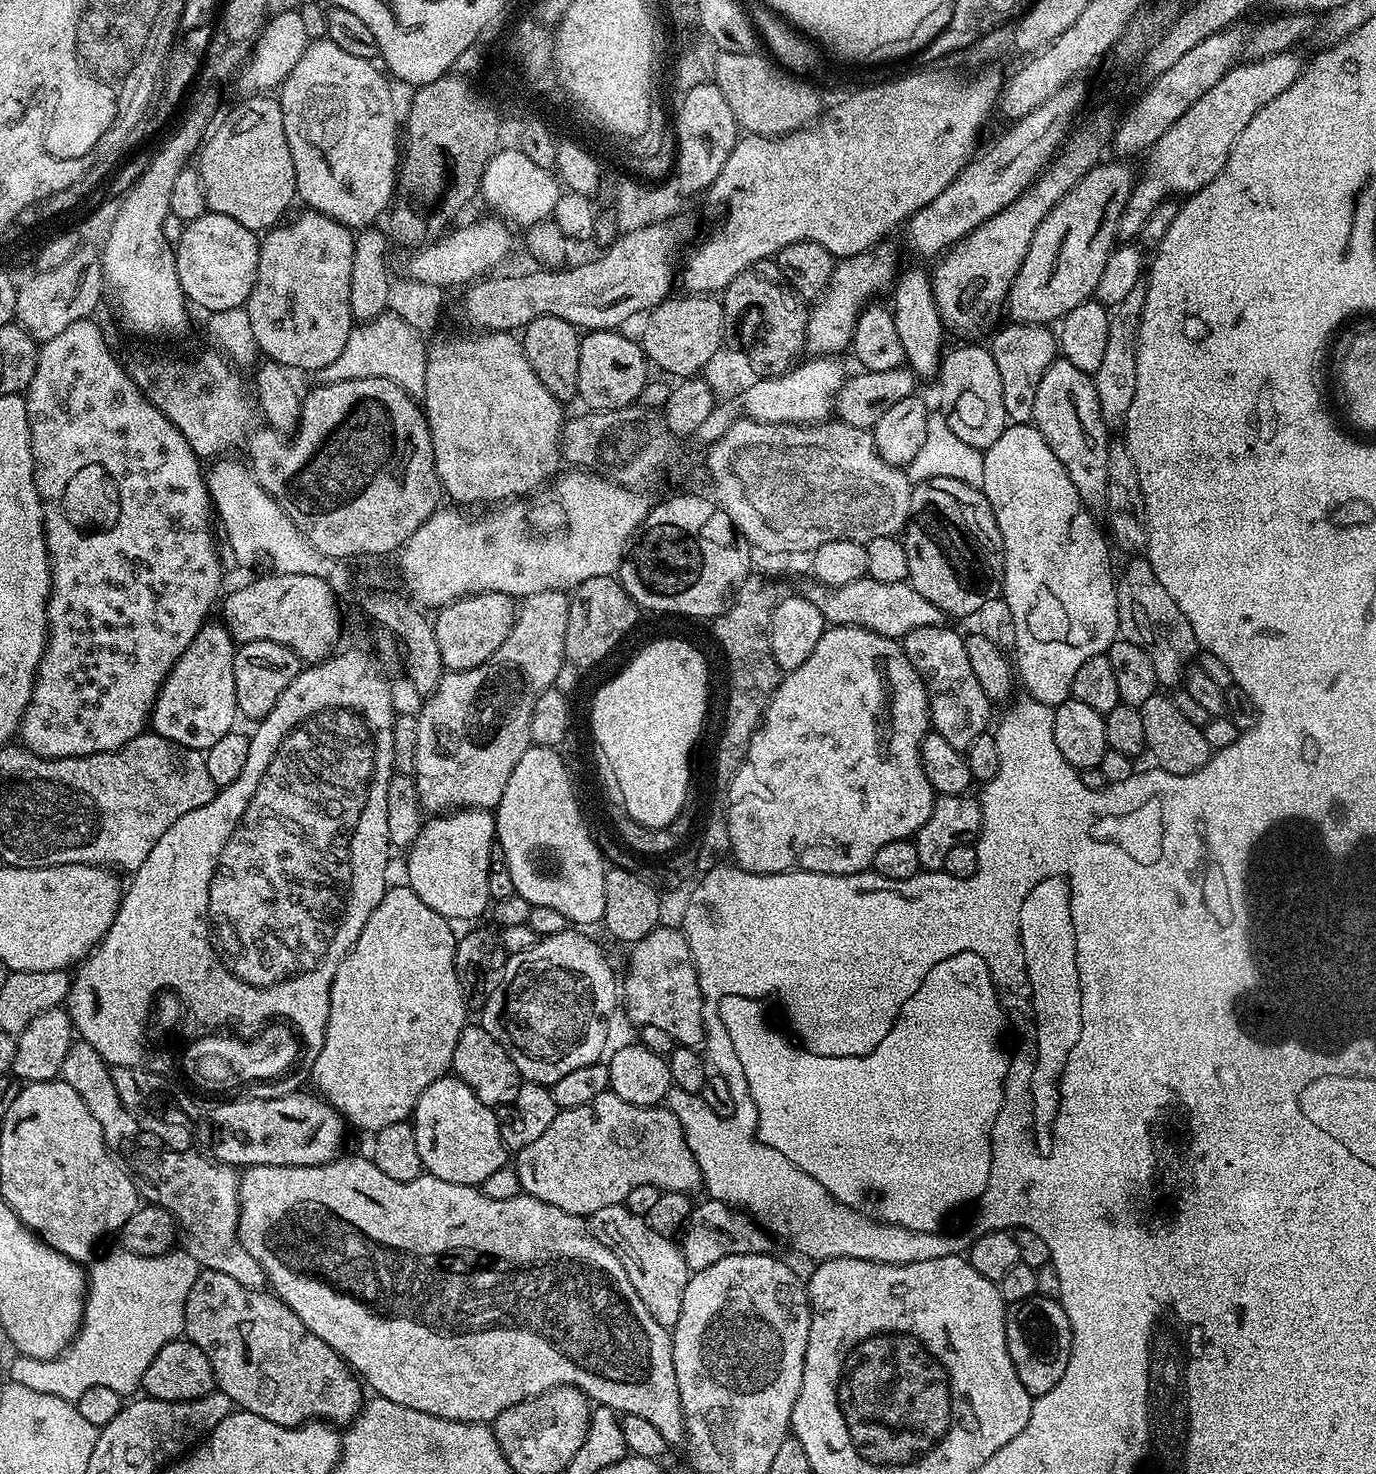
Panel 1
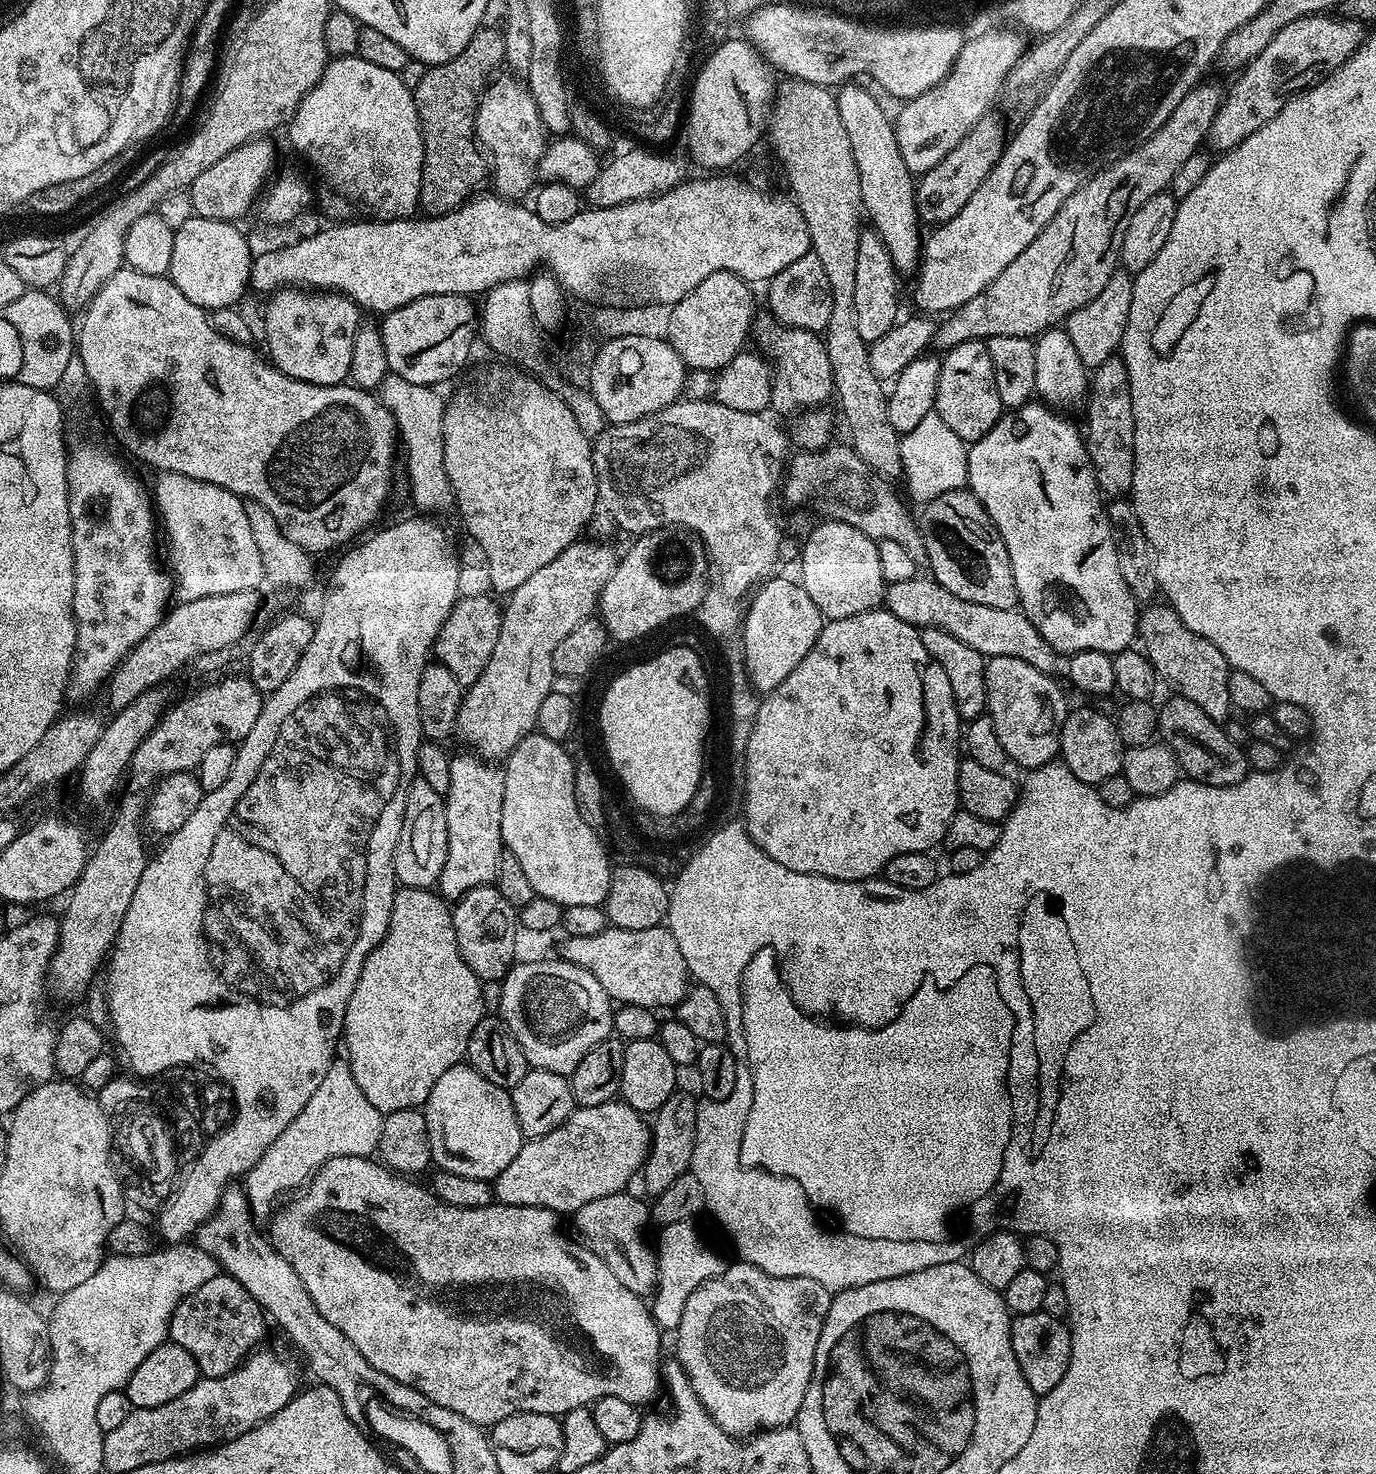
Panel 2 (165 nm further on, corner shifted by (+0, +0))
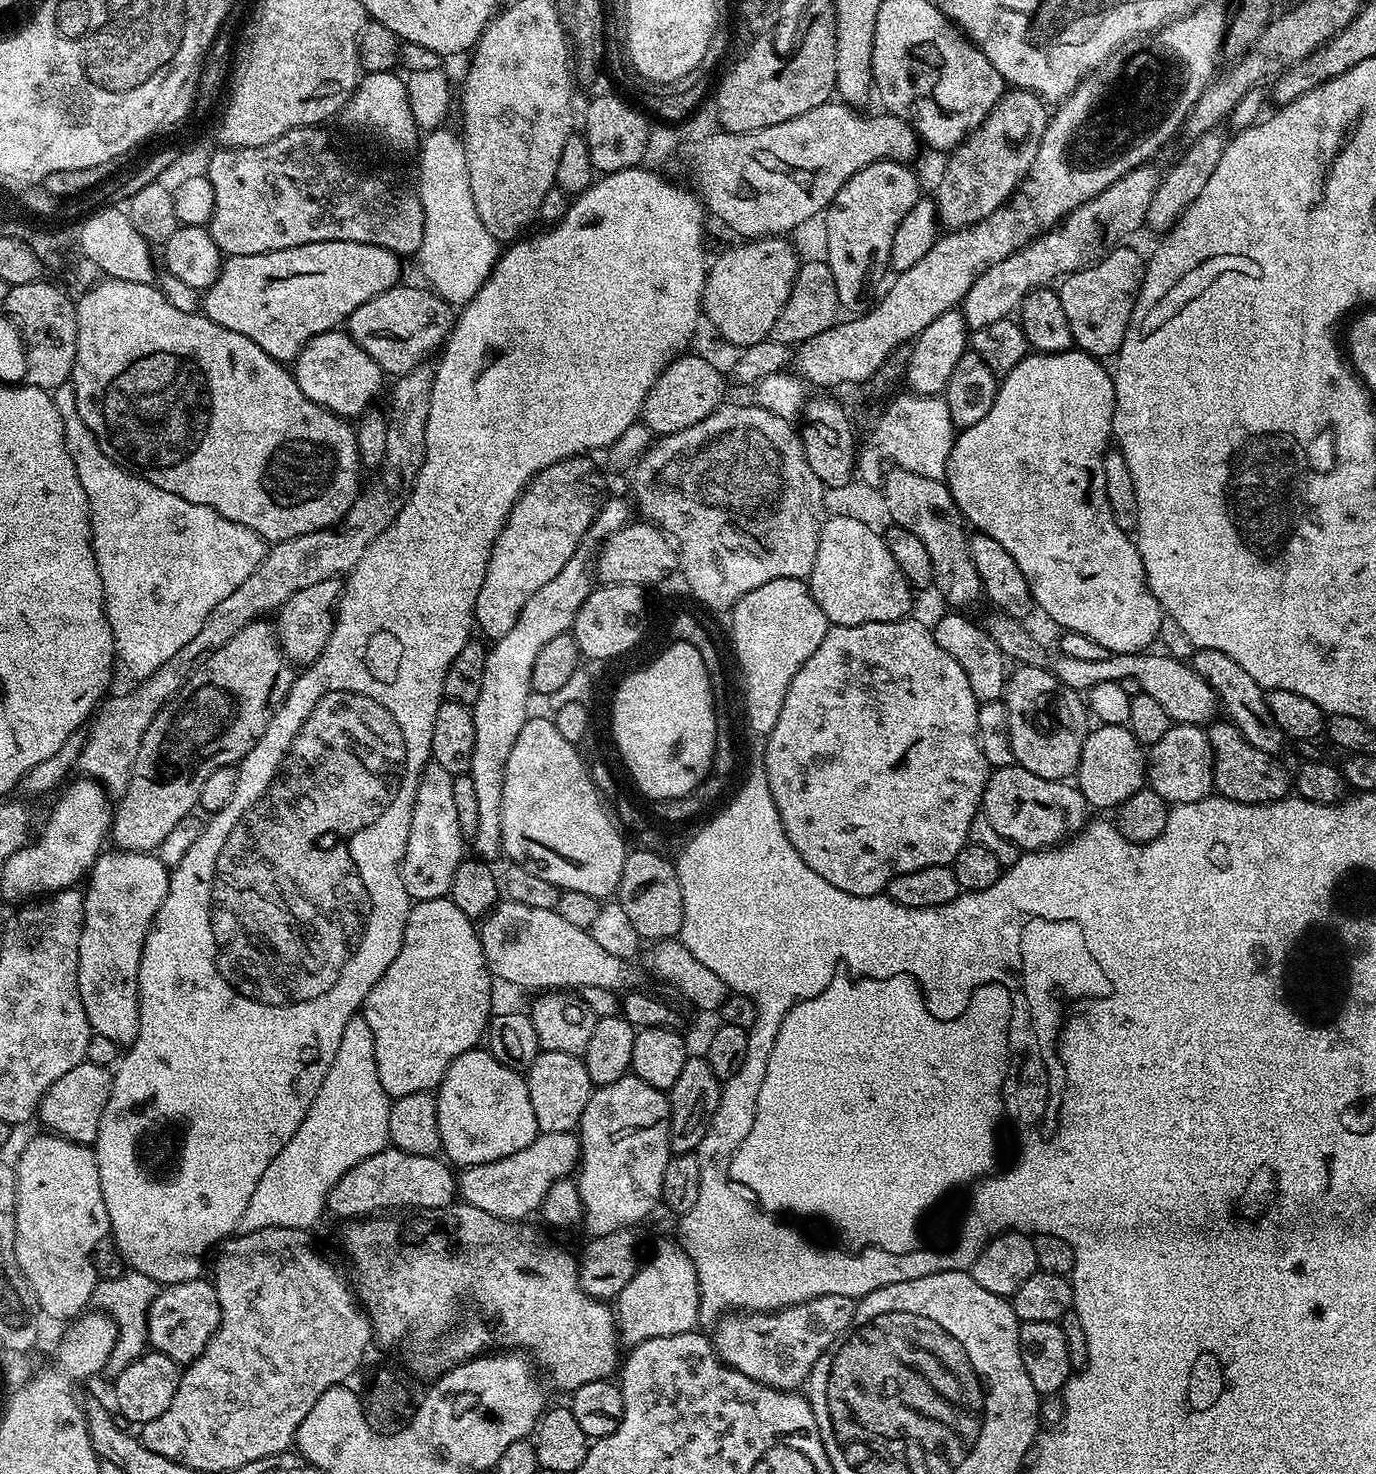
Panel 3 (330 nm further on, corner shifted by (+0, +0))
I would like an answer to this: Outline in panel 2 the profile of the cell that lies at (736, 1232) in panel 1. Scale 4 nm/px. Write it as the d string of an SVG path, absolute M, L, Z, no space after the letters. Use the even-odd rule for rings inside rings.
M691 1220L665 1224L659 1229L660 1245L655 1245L658 1278L650 1296L650 1311L661 1330L675 1330L682 1322L682 1310L686 1310L686 1298L702 1282L713 1280L726 1267L723 1260L706 1241L700 1237L697 1225Z

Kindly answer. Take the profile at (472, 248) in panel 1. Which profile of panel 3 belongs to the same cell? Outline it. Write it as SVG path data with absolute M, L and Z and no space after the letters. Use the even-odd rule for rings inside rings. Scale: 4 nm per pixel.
M333 240L330 242L310 242L302 246L290 246L286 250L274 250L266 254L230 256L221 263L218 278L203 293L202 312L218 326L226 326L226 330L234 330L234 334L246 334L246 338L250 338L250 342L262 346L262 350L266 354L270 354L270 358L281 362L292 362L295 361L297 354L304 349L306 342L312 336L339 329L347 321L348 316L354 314L354 310L358 310L358 306L362 306L362 302L370 302L370 298L374 298L401 283L400 264L402 264L401 257L382 246L370 246L362 242L334 242Z

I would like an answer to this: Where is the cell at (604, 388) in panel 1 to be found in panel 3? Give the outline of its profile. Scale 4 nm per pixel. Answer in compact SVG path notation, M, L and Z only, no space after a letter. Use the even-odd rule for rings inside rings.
M681 354L671 364L667 364L663 374L648 391L642 422L657 437L686 430L694 426L694 422L702 422L702 418L706 418L725 403L723 374L706 357L688 355Z

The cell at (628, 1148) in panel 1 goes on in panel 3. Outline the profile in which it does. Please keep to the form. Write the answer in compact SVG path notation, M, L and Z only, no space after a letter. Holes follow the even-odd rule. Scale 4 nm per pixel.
M575 1131L540 1132L534 1142L526 1146L526 1150L510 1154L510 1158L461 1167L458 1172L458 1196L463 1203L486 1210L486 1214L520 1222L531 1212L539 1213L546 1190L550 1190L554 1182L571 1177L579 1163L580 1137Z

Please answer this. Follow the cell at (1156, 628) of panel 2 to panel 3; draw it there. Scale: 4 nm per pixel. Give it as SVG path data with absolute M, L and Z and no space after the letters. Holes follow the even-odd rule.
M1201 648L1193 651L1190 663L1192 669L1216 691L1216 699L1222 705L1223 715L1235 724L1246 742L1266 754L1279 757L1284 744L1286 745L1286 737L1278 722L1274 722L1274 714L1270 714L1270 708L1266 706L1265 689L1261 688L1258 682L1254 682L1254 678L1250 678L1250 674L1246 674L1246 670L1242 670L1242 666L1234 662L1234 658L1226 658L1222 650Z

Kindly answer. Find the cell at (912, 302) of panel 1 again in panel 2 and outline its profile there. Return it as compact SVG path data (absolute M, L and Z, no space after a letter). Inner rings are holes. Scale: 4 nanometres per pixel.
M848 82L836 92L838 114L842 114L842 126L846 126L846 138L850 138L850 150L854 153L854 162L858 162L858 182L862 182L862 202L864 212L872 219L874 230L879 233L884 245L890 250L897 273L915 273L920 266L922 255L922 221L916 209L916 186L914 174L902 162L902 150L898 150L898 138L891 115L884 113L882 105L876 101L872 92L867 92L860 82Z

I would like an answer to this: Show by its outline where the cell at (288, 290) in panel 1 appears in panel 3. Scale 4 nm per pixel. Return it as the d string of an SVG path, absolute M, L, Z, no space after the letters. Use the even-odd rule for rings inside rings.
M344 330L312 336L295 358L294 375L302 394L306 394L310 402L345 418L359 418L371 409L372 399L383 390L386 380L378 362L374 362L374 358Z

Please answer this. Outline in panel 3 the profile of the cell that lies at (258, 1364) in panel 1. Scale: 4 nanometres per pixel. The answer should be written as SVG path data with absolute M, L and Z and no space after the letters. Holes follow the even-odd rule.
M201 1278L161 1287L148 1311L148 1343L151 1351L166 1354L176 1364L187 1366L206 1350L220 1325L220 1306L215 1283Z

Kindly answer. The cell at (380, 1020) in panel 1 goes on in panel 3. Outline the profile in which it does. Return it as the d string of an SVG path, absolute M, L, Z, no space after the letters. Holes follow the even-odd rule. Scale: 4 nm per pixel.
M451 898L415 901L408 909L402 950L398 950L398 958L394 958L394 962L390 962L390 966L386 966L386 974L382 974L382 978L378 978L378 982L365 998L362 1009L362 1015L366 1018L366 1022L370 1022L370 1031L374 1033L374 1058L378 1062L378 1079L382 1081L382 1090L386 1090L388 1096L395 1098L439 1089L442 1078L448 1067L454 1062L454 1058L466 1054L471 1048L477 1047L481 1043L480 1039L482 1041L485 1039L490 1017L494 1012L492 1009L492 984L494 985L494 977L488 970L480 933L473 917L462 914L462 910L458 910L458 906L454 906Z

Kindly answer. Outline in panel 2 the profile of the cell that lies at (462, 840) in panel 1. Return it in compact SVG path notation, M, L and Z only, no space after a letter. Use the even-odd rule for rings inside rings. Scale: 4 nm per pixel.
M468 754L469 756L453 755L450 759L450 786L444 796L445 812L446 812L446 838L449 846L446 847L445 865L442 867L441 876L438 881L439 895L447 898L449 901L455 902L460 897L466 895L470 890L474 890L483 884L492 884L496 878L496 871L498 870L498 862L500 855L505 852L504 839L502 838L502 798L504 797L504 774L503 771L495 763L489 762L475 754Z

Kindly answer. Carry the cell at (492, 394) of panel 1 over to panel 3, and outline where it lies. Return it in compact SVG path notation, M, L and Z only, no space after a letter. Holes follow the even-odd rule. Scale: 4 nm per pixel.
M587 455L572 456L569 460L554 462L546 470L542 470L525 487L524 493L516 499L516 504L510 510L508 521L504 529L494 542L490 562L486 566L486 578L482 578L482 590L478 590L474 624L489 636L489 641L495 642L504 637L512 629L514 622L518 622L518 614L522 614L522 606L534 593L550 578L556 577L558 570L570 562L576 552L576 547L587 537L594 518L604 505L604 480L600 472L591 464Z

